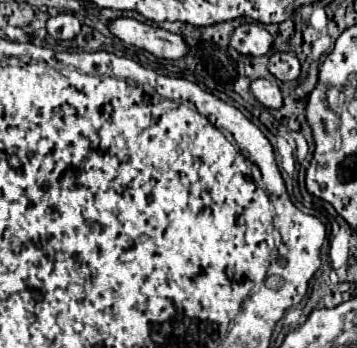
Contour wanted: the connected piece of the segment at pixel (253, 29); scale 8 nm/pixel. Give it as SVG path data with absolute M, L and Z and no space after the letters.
M243 23L233 31L231 43L239 53L259 57L259 55L267 55L271 51L273 35L257 23Z

